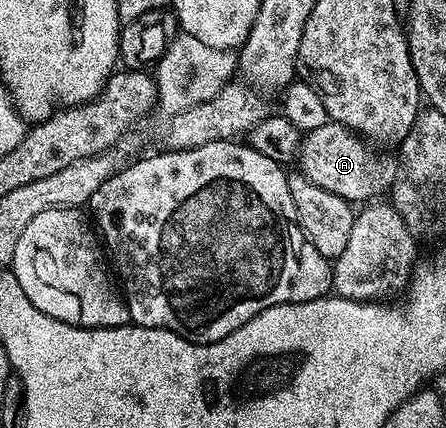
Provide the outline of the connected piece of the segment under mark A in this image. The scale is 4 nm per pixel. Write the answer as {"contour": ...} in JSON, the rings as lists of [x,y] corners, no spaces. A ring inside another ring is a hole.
{"contour":[[[329,121],[303,134],[302,144],[298,146],[296,167],[301,175],[312,181],[312,185],[320,185],[320,189],[328,189],[328,193],[336,193],[336,197],[344,197],[352,205],[362,205],[381,196],[378,195],[381,191],[389,192],[400,170],[399,160],[395,156],[393,159],[386,155],[390,153],[377,155],[369,149],[366,139],[342,124]]]}

